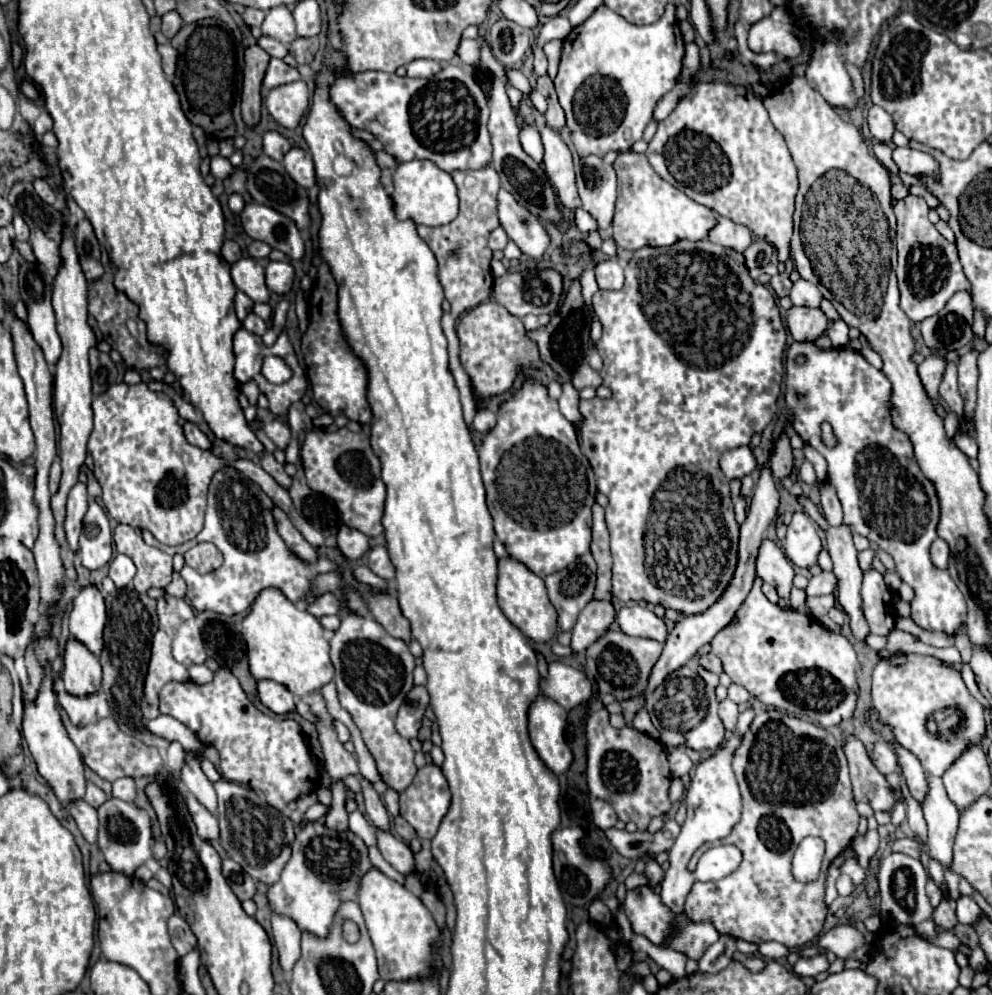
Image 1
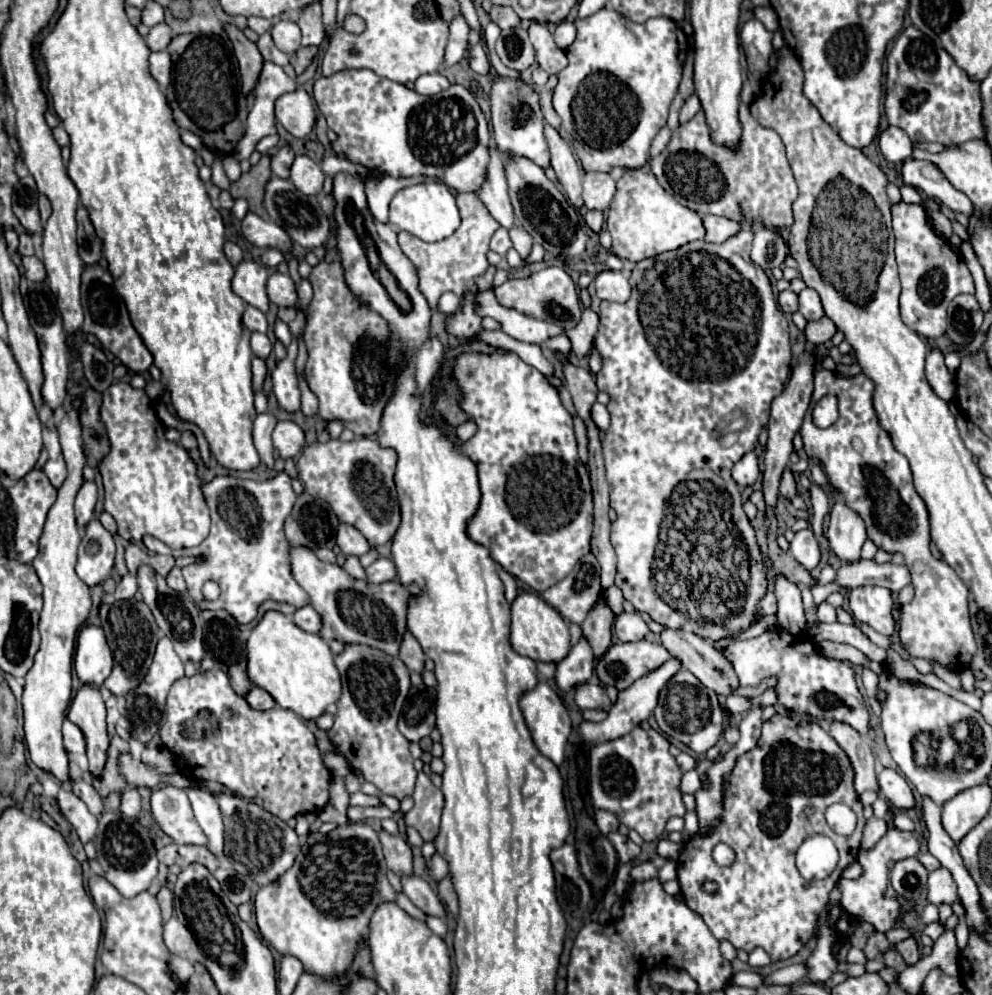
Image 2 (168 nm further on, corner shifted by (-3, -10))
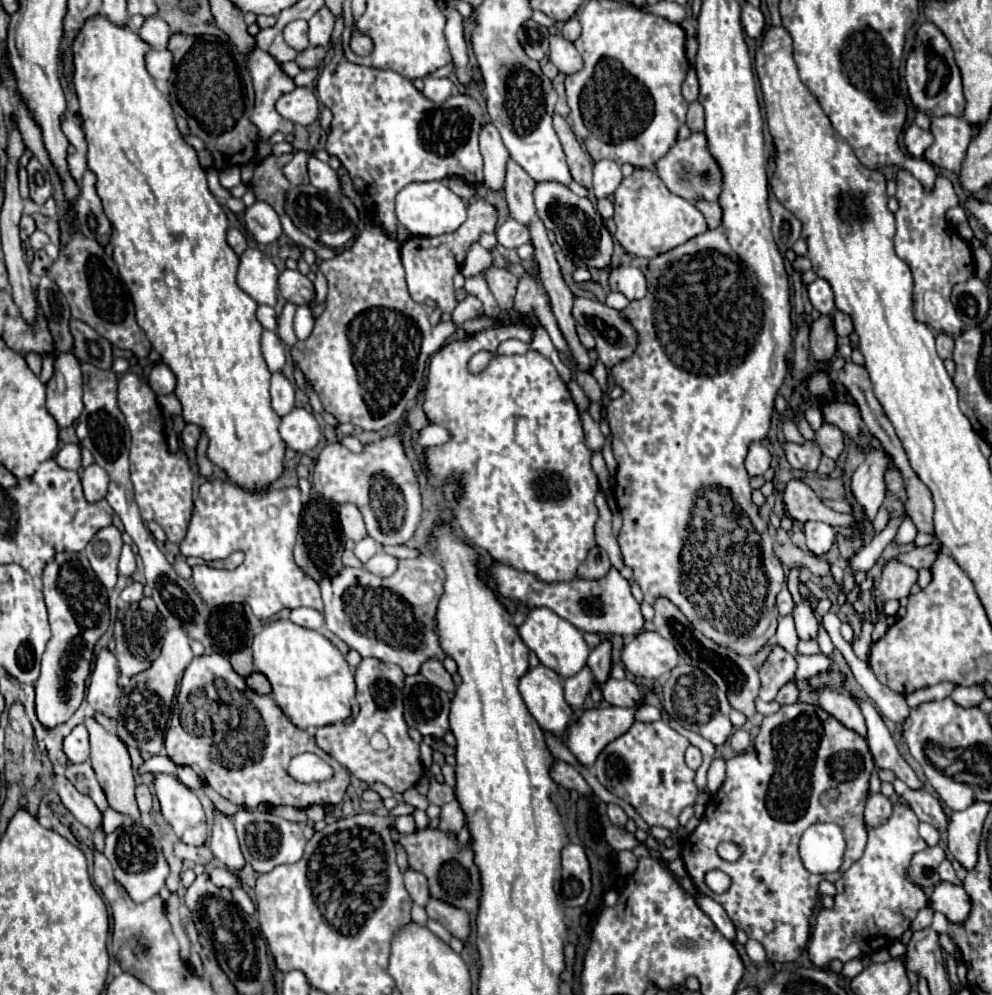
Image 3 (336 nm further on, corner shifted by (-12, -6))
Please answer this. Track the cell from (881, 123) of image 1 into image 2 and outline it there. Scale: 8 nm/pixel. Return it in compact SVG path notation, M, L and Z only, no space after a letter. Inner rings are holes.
M889 126L885 132L881 132L879 136L879 148L883 152L883 156L889 162L905 162L907 158L911 158L913 152L913 142L909 140L909 136L897 128L897 126Z

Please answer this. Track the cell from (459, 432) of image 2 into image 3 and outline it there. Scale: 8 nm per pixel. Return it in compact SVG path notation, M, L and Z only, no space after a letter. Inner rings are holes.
M430 424L430 426L422 428L420 438L418 438L418 442L422 446L442 446L448 440L450 440L450 432L438 424Z

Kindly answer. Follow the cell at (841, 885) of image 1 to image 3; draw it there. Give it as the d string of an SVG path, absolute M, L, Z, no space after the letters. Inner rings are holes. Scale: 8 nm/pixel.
M894 804L892 818L884 826L868 828L868 844L862 858L834 882L838 888L834 908L822 909L816 918L816 928L808 942L808 958L814 966L830 968L832 960L848 962L890 946L910 928L918 910L928 904L922 888L906 880L910 858L926 850L926 842L918 834L918 822L906 804Z

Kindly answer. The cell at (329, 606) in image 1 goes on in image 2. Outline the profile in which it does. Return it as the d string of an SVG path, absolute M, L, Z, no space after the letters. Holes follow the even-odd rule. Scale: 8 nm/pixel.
M303 606L303 608L299 608L299 610L293 614L293 622L295 622L301 630L313 632L313 634L317 634L319 628L321 628L321 618L319 618L319 614L313 610L313 606Z

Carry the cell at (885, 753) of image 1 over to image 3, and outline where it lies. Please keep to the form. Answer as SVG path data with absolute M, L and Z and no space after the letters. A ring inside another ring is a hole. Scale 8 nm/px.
M896 778L892 784L894 784L896 794L912 808L912 812L914 812L922 822L928 822L928 824L936 826L938 830L946 830L948 818L944 816L940 802L938 802L930 792L926 792L924 788L914 790L914 788L906 786L906 784L904 784L902 780L898 780L898 778Z

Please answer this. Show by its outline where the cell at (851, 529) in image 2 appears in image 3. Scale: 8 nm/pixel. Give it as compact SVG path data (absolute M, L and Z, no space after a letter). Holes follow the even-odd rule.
M870 450L866 460L856 468L852 476L852 494L856 502L864 510L864 518L874 522L878 508L884 502L886 486L884 486L884 470L886 470L886 452Z

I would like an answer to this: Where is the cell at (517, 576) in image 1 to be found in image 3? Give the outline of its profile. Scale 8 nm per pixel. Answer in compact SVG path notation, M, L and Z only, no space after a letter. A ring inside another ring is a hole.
M532 608L526 614L524 624L518 628L522 642L540 658L540 662L548 668L552 668L556 674L560 674L562 678L574 676L578 670L582 670L582 666L588 660L590 648L586 646L582 632L570 624L568 620L560 618L556 612L552 612L550 608Z

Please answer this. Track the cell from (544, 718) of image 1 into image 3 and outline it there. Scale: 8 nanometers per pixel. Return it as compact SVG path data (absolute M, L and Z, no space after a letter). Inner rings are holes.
M542 664L530 668L520 678L520 694L528 712L544 732L562 736L568 730L572 708L564 700L562 678L554 670Z

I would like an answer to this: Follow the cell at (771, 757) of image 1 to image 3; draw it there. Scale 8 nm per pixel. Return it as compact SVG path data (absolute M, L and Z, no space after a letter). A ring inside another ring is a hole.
M802 702L782 706L776 714L762 720L760 734L754 740L754 750L736 754L726 762L726 780L722 788L708 800L698 828L684 838L680 856L698 894L716 900L726 910L736 928L744 930L750 938L758 940L766 948L770 962L792 962L804 952L810 938L810 916L820 896L818 884L822 880L836 882L858 858L862 858L868 840L864 826L864 806L868 802L868 778L872 770L874 762L866 740L858 738L858 734L852 730L846 730L820 706L814 708ZM816 822L834 822L844 830L846 860L842 868L830 876L810 874L798 856L798 842L802 832ZM722 840L732 840L742 846L744 854L738 862L730 864L718 856L716 846ZM714 868L724 870L732 880L732 886L724 894L714 894L704 884L704 874Z

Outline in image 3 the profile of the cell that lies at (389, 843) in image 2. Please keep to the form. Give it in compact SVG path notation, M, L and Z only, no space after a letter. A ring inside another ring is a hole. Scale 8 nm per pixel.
M408 868L404 872L404 884L406 884L406 890L410 892L412 900L420 906L426 906L426 902L428 902L428 880L424 874Z

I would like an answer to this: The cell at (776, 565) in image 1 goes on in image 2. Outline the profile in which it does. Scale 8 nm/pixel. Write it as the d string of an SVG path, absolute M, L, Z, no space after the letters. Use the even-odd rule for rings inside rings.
M777 576L775 596L779 600L779 626L783 630L789 630L789 634L803 634L807 630L807 622L801 604L801 590L797 588L797 584L789 582L785 576Z

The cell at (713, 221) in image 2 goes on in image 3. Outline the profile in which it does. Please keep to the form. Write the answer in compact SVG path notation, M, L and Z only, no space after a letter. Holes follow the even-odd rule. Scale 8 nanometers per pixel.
M698 202L696 208L704 214L710 230L714 230L722 224L722 208L720 208L718 202Z

